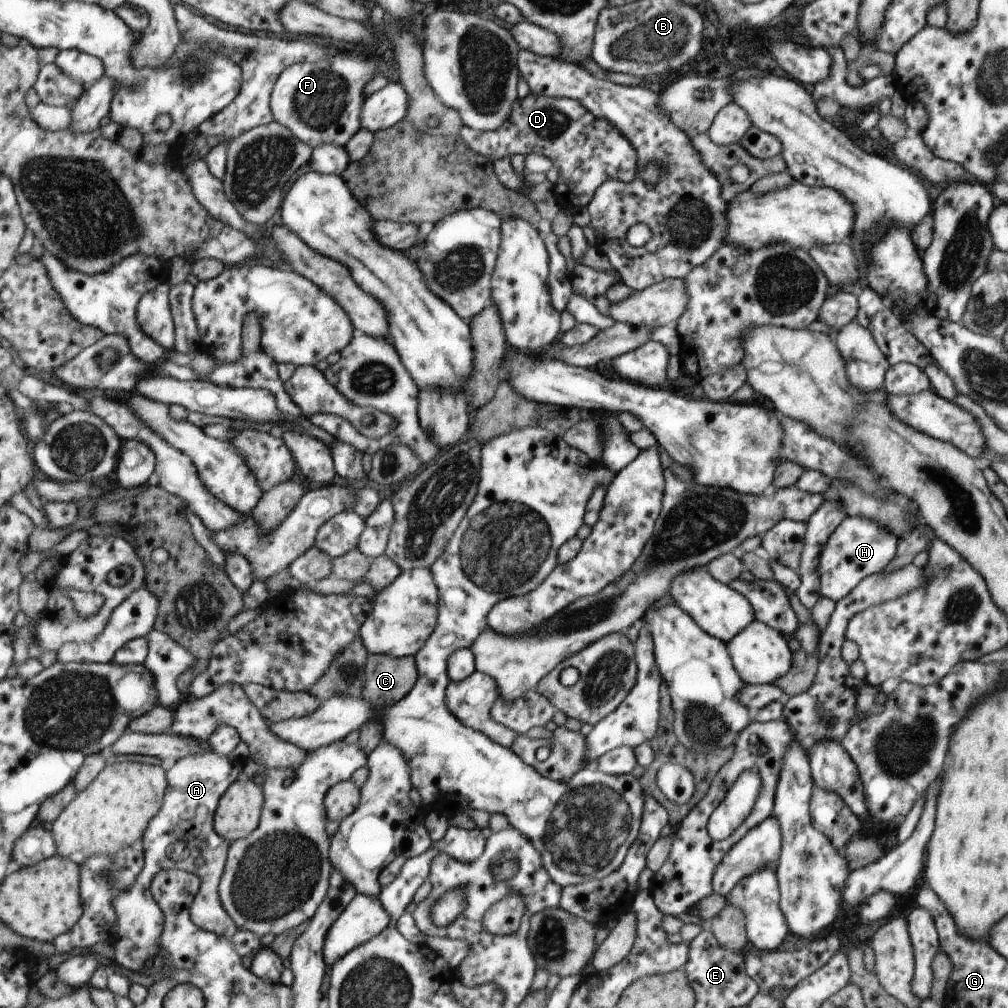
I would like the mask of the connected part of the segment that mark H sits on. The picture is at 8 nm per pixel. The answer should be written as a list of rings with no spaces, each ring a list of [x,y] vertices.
[[[844,517],[821,550],[818,559],[818,594],[835,602],[848,597],[862,580],[888,567],[896,557],[897,544],[897,538],[885,531],[876,520]]]

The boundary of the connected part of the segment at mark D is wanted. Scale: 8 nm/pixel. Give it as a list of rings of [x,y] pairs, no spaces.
[[[531,92],[509,114],[507,121],[494,132],[480,132],[463,126],[458,133],[469,153],[493,162],[514,155],[541,154],[557,172],[552,197],[560,210],[576,214],[587,206],[597,188],[606,181],[629,183],[636,179],[636,150],[605,119],[593,116],[579,102],[567,98],[544,98]]]

